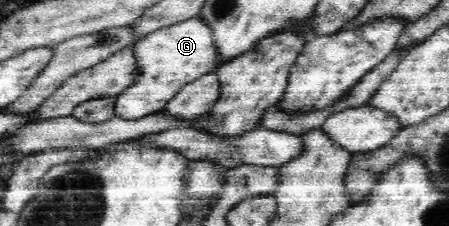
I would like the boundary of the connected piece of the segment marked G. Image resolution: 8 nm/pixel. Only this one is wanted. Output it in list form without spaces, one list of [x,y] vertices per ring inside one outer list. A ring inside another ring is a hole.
[[[200,17],[188,18],[148,33],[133,45],[133,49],[140,64],[141,76],[131,88],[117,95],[114,111],[116,117],[129,120],[160,112],[184,85],[215,69],[220,61],[220,50],[212,28]]]

